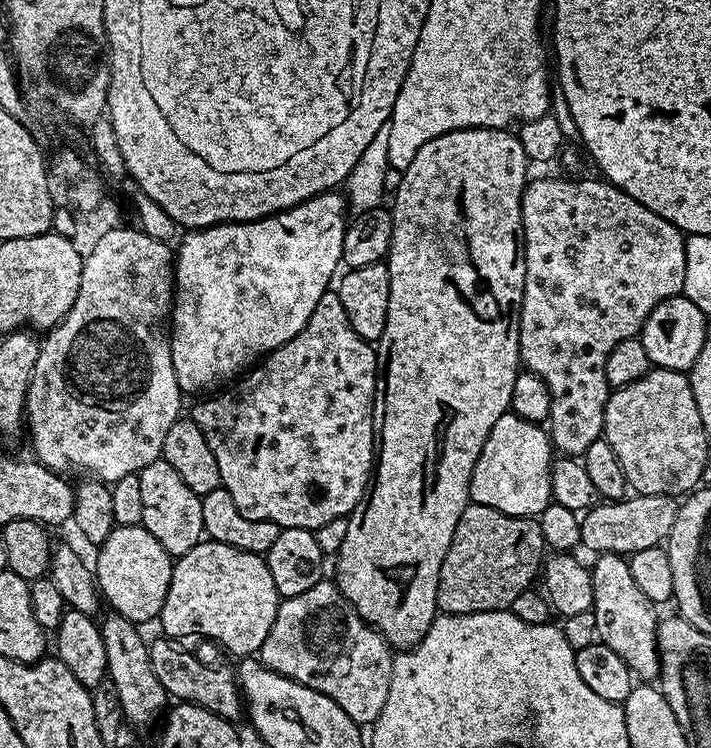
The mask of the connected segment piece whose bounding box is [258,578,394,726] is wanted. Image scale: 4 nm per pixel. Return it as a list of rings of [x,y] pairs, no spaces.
[[[321,579],[306,594],[281,599],[274,626],[258,653],[260,663],[272,672],[305,684],[318,694],[332,697],[356,724],[376,723],[386,694],[390,694],[393,649],[382,632],[371,628],[331,579]]]

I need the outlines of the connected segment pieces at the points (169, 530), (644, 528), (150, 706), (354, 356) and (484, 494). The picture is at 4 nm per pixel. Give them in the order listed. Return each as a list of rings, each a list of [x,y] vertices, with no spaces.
[[[162,458],[150,462],[150,466],[143,468],[138,475],[142,482],[143,528],[154,538],[158,538],[158,542],[165,548],[169,556],[173,558],[184,556],[195,544],[201,543],[204,536],[201,497],[196,496],[194,490],[190,490],[190,486],[186,486],[186,482],[182,482],[182,478],[178,478],[178,470],[174,470],[174,466],[170,466],[170,462],[166,462]]]
[[[629,495],[615,502],[599,502],[579,517],[580,544],[588,547],[592,554],[631,554],[638,550],[650,550],[661,547],[667,541],[678,511],[678,500],[675,496],[642,496]]]
[[[109,611],[107,615],[105,620],[99,621],[102,642],[106,642],[107,679],[110,684],[112,680],[116,700],[120,703],[125,718],[130,723],[144,728],[147,724],[155,722],[156,715],[160,711],[163,713],[169,707],[170,697],[168,691],[162,686],[162,682],[158,682],[154,669],[150,667],[148,644],[140,637],[141,629],[125,616],[119,616],[117,612]]]
[[[329,290],[318,298],[310,322],[290,342],[263,357],[232,386],[237,388],[209,395],[204,398],[209,400],[190,412],[206,442],[210,442],[210,451],[218,461],[221,485],[234,498],[242,518],[269,520],[281,528],[315,530],[326,522],[334,522],[334,518],[351,516],[374,475],[374,449],[378,444],[374,427],[376,354],[377,349],[369,341],[354,334],[339,291]]]
[[[511,410],[504,412],[498,422],[494,422],[494,430],[486,438],[486,446],[482,446],[482,454],[478,454],[478,462],[474,462],[474,474],[470,478],[468,495],[471,503],[490,506],[502,514],[511,516],[539,517],[546,510],[552,499],[552,465],[554,449],[551,435],[541,425],[530,422],[526,418],[518,418]]]

